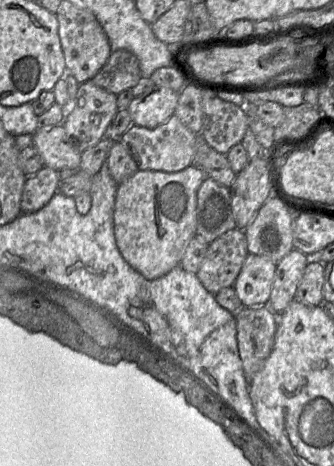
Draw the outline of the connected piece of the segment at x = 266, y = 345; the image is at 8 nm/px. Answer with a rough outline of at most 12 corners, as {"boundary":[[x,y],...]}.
{"boundary":[[265,304],[235,316],[249,382],[272,351],[277,314]]}

